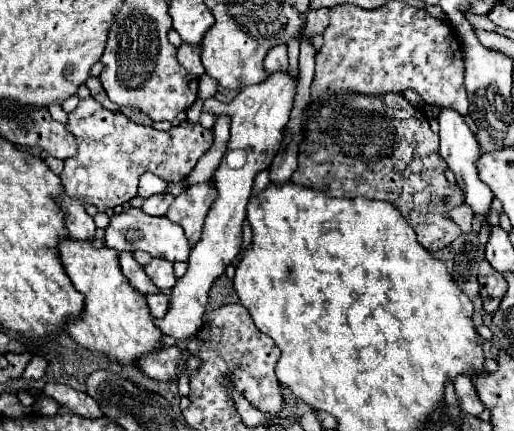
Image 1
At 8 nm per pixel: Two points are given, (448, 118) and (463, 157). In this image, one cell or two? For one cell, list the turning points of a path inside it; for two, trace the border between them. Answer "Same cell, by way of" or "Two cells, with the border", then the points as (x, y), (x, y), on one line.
Same cell, by way of (458, 147)

